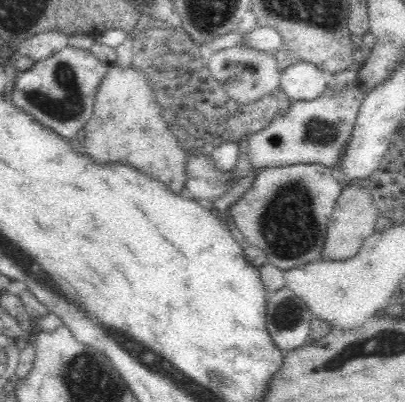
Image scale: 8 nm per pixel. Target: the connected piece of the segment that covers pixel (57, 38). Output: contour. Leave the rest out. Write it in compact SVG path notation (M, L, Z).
M50 31L50 33L36 33L24 43L18 45L18 55L26 56L34 61L40 61L54 56L54 53L69 47L69 34Z

